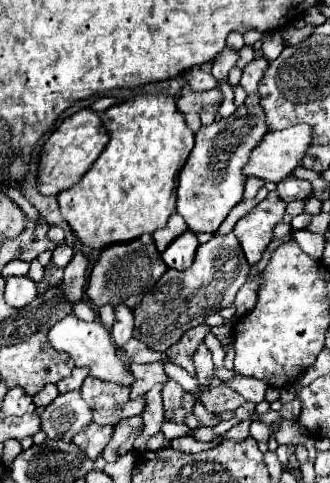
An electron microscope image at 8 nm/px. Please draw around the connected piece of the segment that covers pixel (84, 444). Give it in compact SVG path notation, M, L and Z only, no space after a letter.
M89 424L85 426L85 430L81 430L79 434L73 436L73 442L89 456L89 458L97 458L103 448L107 446L107 442L111 440L113 434L113 426L99 426L99 424Z

